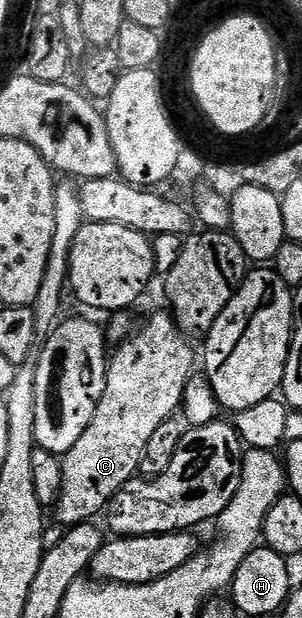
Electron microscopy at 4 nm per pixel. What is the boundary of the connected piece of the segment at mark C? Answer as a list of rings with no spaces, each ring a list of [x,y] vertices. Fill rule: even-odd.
[[[167,311],[156,312],[148,321],[144,324],[144,329],[141,332],[136,332],[124,345],[121,346],[117,352],[111,353],[108,362],[108,373],[106,374],[106,386],[102,390],[102,398],[98,402],[98,406],[94,410],[94,418],[90,418],[90,426],[86,426],[86,430],[82,434],[82,438],[78,438],[78,442],[74,442],[74,446],[70,446],[70,450],[65,452],[60,465],[62,466],[62,490],[60,496],[56,499],[54,505],[54,513],[56,512],[55,519],[59,523],[65,526],[71,526],[73,524],[86,524],[95,521],[96,515],[103,513],[107,509],[108,503],[120,493],[122,486],[126,486],[126,482],[130,482],[139,473],[140,464],[144,461],[144,455],[146,454],[146,445],[150,442],[151,435],[154,434],[154,430],[158,430],[158,426],[162,422],[166,422],[172,416],[177,415],[178,409],[181,407],[184,398],[184,391],[186,390],[187,382],[194,375],[194,369],[192,369],[192,363],[197,363],[198,356],[192,353],[189,337],[185,336],[176,326],[176,321],[172,319],[171,315]]]

